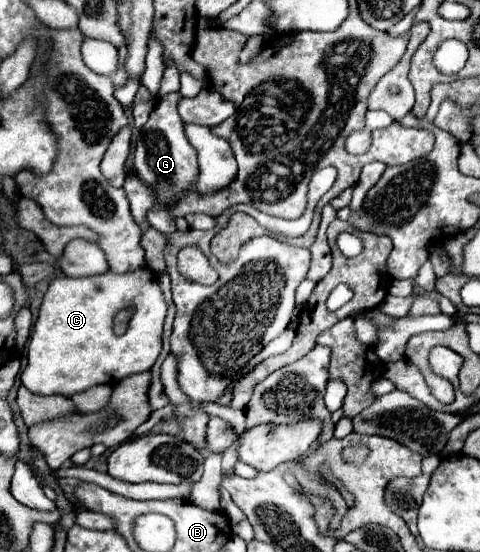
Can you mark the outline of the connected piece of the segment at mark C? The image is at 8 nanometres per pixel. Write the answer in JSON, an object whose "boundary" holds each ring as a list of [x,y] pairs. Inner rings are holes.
{"boundary":[[[142,266],[138,270],[116,274],[106,270],[96,276],[86,278],[52,278],[48,292],[40,304],[40,314],[34,324],[30,346],[28,346],[28,366],[24,368],[20,382],[28,390],[46,390],[46,394],[62,394],[70,398],[76,392],[82,392],[96,384],[114,384],[130,374],[146,372],[154,366],[162,350],[162,326],[166,316],[166,300],[158,286],[156,274]],[[120,310],[130,310],[130,322],[122,336],[114,334],[114,318]]]}

